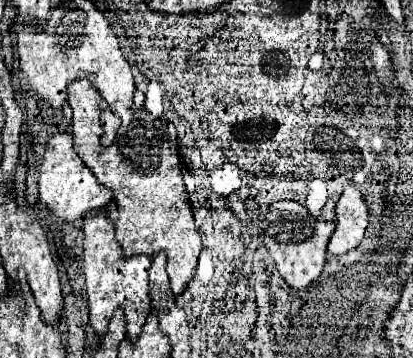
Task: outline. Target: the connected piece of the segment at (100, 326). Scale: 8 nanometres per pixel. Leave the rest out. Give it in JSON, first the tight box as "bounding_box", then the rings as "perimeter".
{"bounding_box":[84,214,150,340],"perimeter":[[[98,214],[84,222],[84,278],[88,292],[88,310],[90,324],[94,332],[102,338],[108,330],[108,322],[116,308],[124,310],[128,340],[136,340],[142,332],[146,316],[150,314],[150,296],[148,296],[148,270],[150,256],[132,256],[126,258],[114,240],[114,224]]]}

